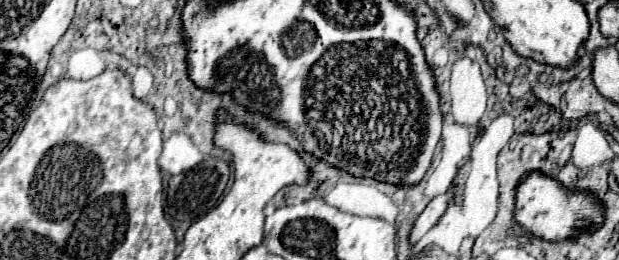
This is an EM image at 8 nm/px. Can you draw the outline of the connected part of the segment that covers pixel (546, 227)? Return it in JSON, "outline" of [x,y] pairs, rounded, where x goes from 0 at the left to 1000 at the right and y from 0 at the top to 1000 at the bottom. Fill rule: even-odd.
{"outline":[[[858,665],[835,727],[832,842],[845,881],[851,881],[864,912],[906,927],[929,904],[935,881],[955,881],[961,865],[971,865],[974,804],[961,750],[942,735],[916,735],[897,688],[880,681],[874,665]]]}

